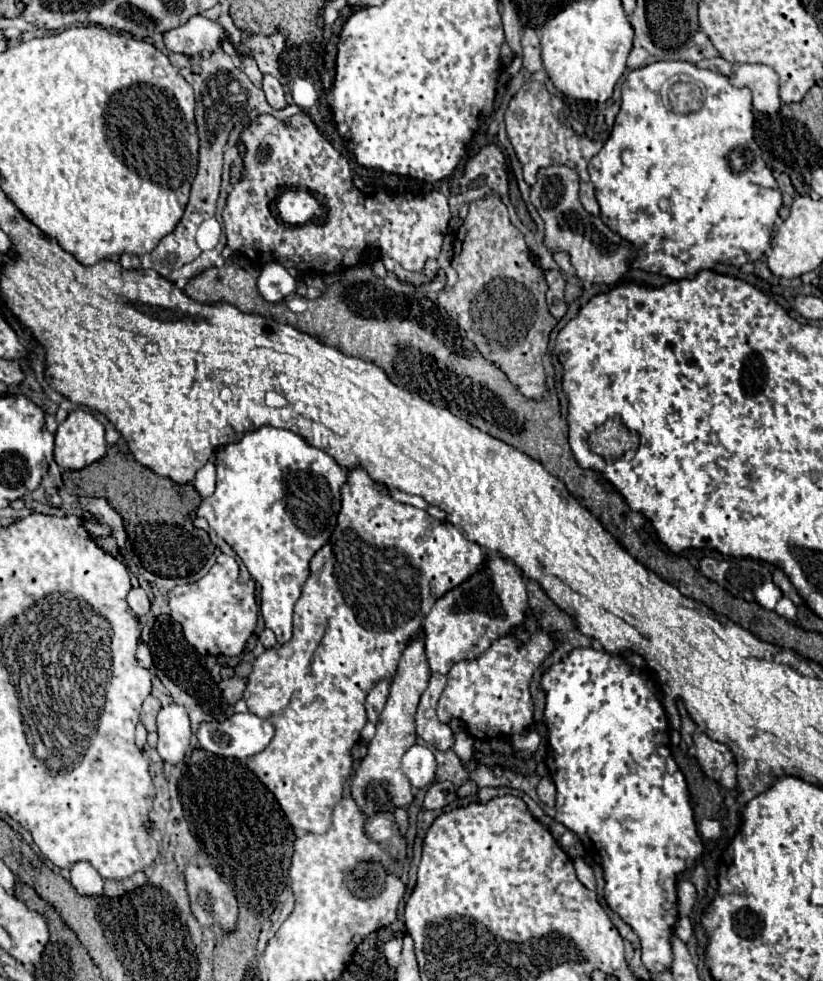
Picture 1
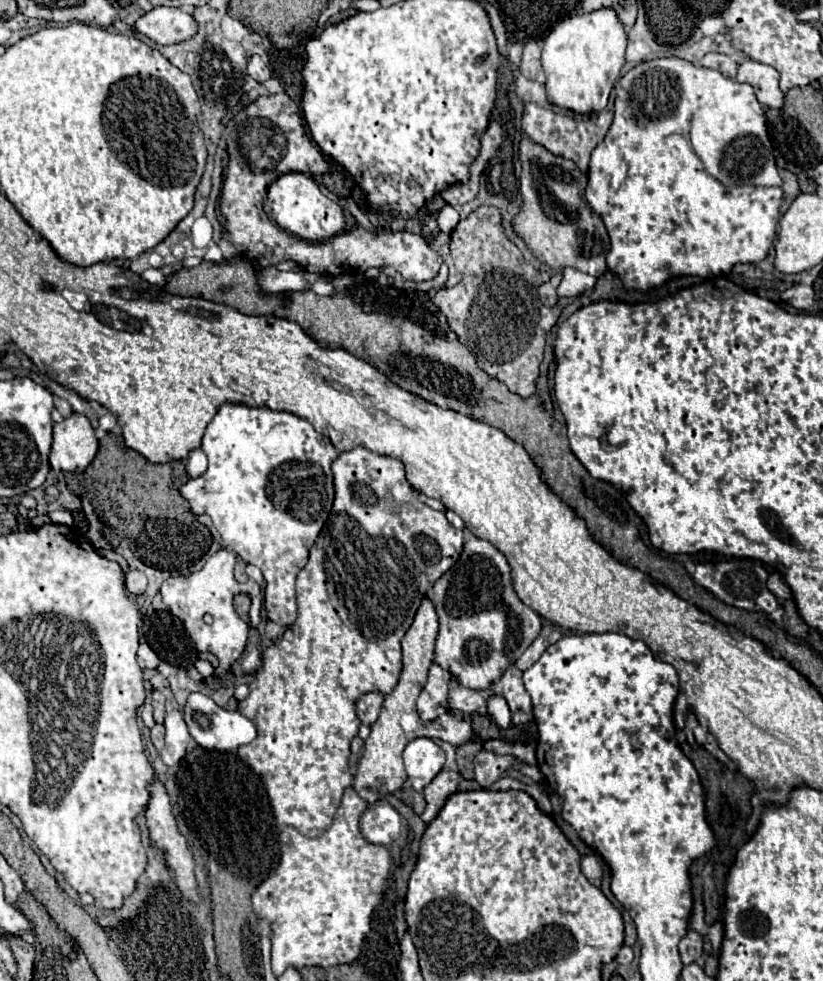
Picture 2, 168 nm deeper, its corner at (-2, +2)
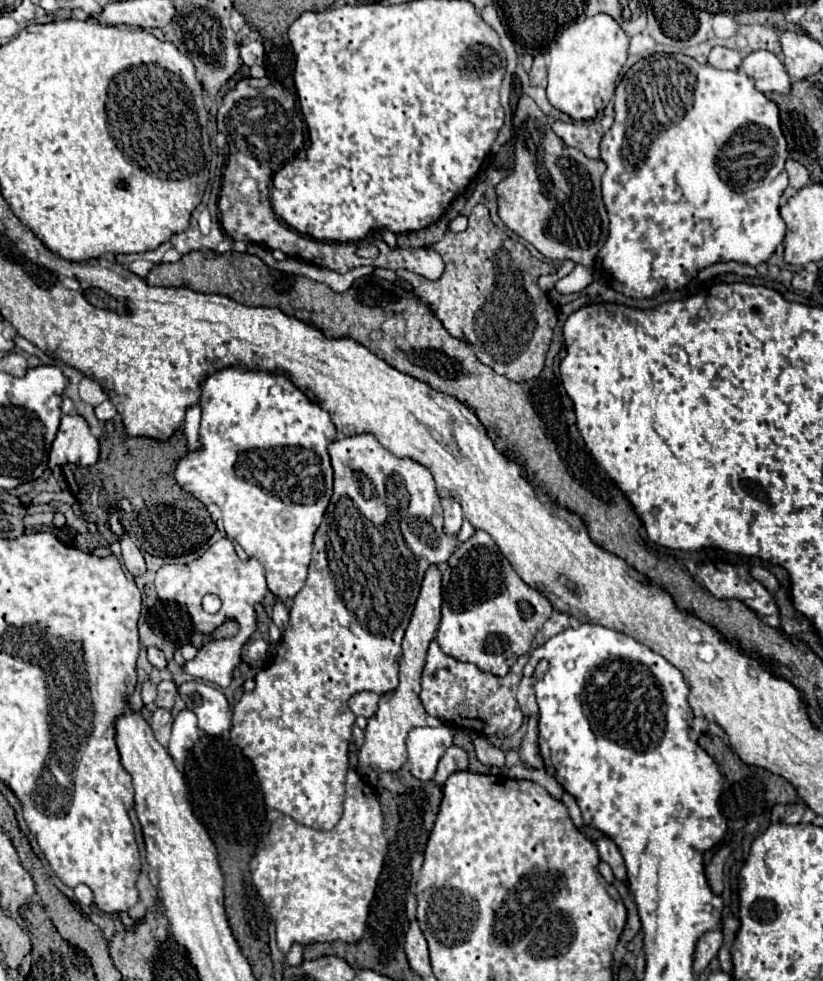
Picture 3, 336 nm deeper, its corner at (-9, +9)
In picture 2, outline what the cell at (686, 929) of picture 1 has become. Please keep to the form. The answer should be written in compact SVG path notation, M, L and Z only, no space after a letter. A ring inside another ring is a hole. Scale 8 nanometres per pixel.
M688 930L686 936L680 940L680 958L684 964L694 962L702 954L702 936L696 930Z

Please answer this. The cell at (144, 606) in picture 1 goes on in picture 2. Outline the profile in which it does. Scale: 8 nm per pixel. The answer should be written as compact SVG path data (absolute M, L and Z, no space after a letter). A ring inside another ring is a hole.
M130 570L130 572L126 574L126 588L128 588L128 592L130 592L132 596L144 594L144 592L146 592L146 586L148 586L148 582L146 582L146 576L144 576L142 572Z

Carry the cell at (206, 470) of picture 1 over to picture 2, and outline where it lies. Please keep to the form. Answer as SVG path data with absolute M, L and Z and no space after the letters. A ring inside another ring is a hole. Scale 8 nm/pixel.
M194 450L186 462L186 472L190 474L190 478L198 478L206 472L206 466L208 466L206 454L202 454L202 450Z

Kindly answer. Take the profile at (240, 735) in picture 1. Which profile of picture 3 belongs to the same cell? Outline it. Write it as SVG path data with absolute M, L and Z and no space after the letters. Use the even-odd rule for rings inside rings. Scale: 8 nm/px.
M185 681L179 685L179 695L189 711L199 719L199 729L207 735L221 735L231 729L231 709L225 695L213 685L201 681Z

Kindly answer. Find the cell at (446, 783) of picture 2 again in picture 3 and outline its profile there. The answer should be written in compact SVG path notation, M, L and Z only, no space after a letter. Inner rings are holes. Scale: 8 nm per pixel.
M453 745L453 747L449 747L449 749L445 751L445 755L441 757L441 761L439 761L439 765L437 765L435 781L437 781L439 785L443 785L445 779L447 779L453 771L465 771L465 769L467 769L467 753L465 753L461 747Z

